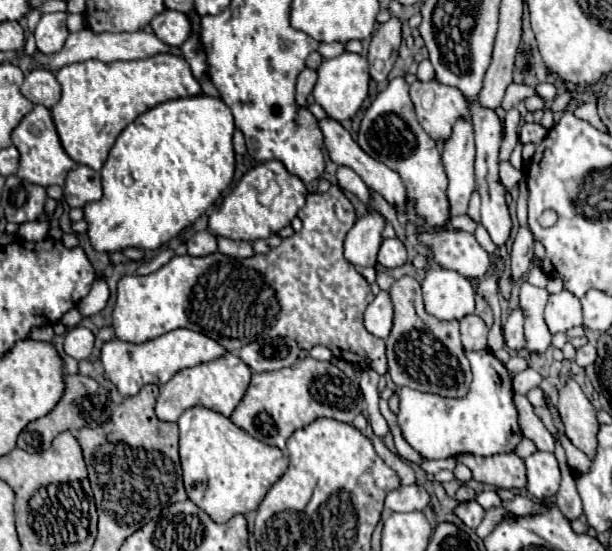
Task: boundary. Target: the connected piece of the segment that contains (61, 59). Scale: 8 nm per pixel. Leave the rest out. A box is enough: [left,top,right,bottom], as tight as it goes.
[33,28,181,70]

